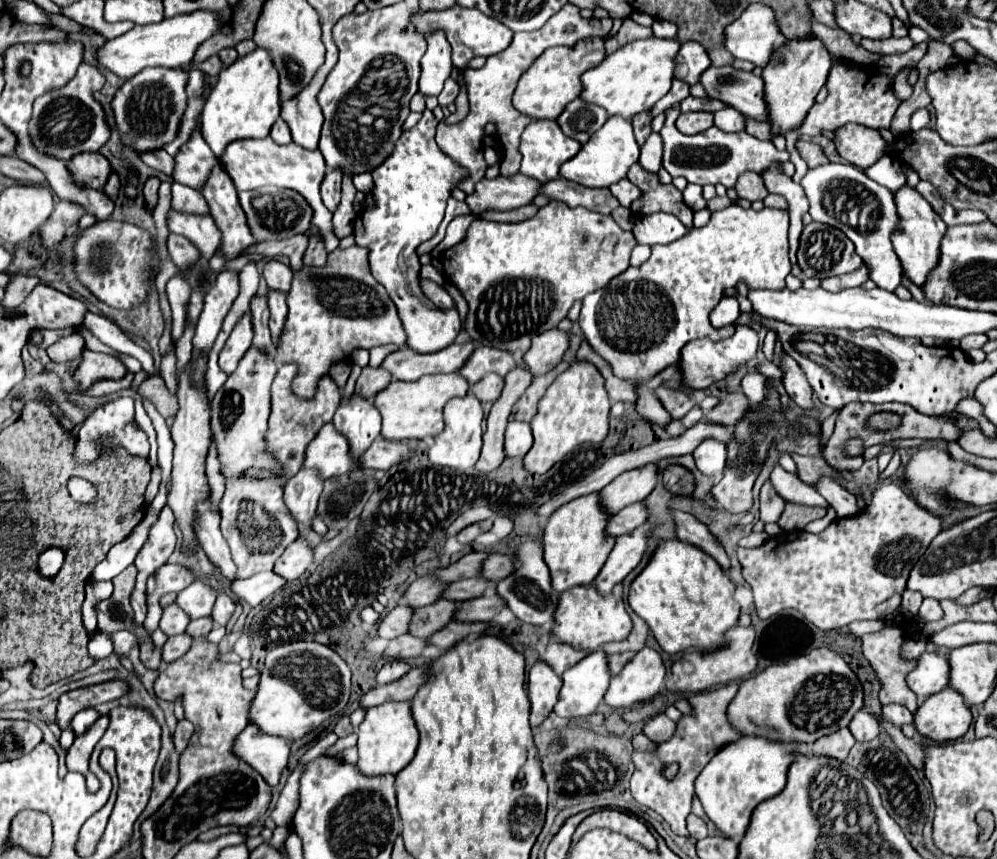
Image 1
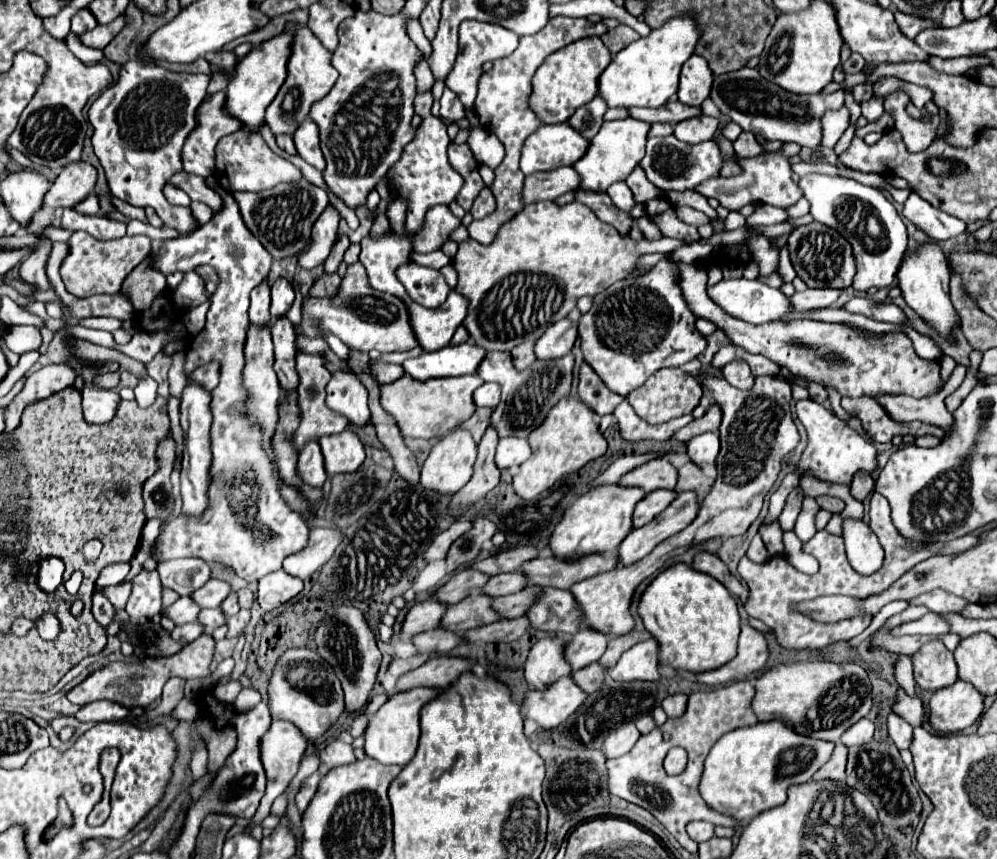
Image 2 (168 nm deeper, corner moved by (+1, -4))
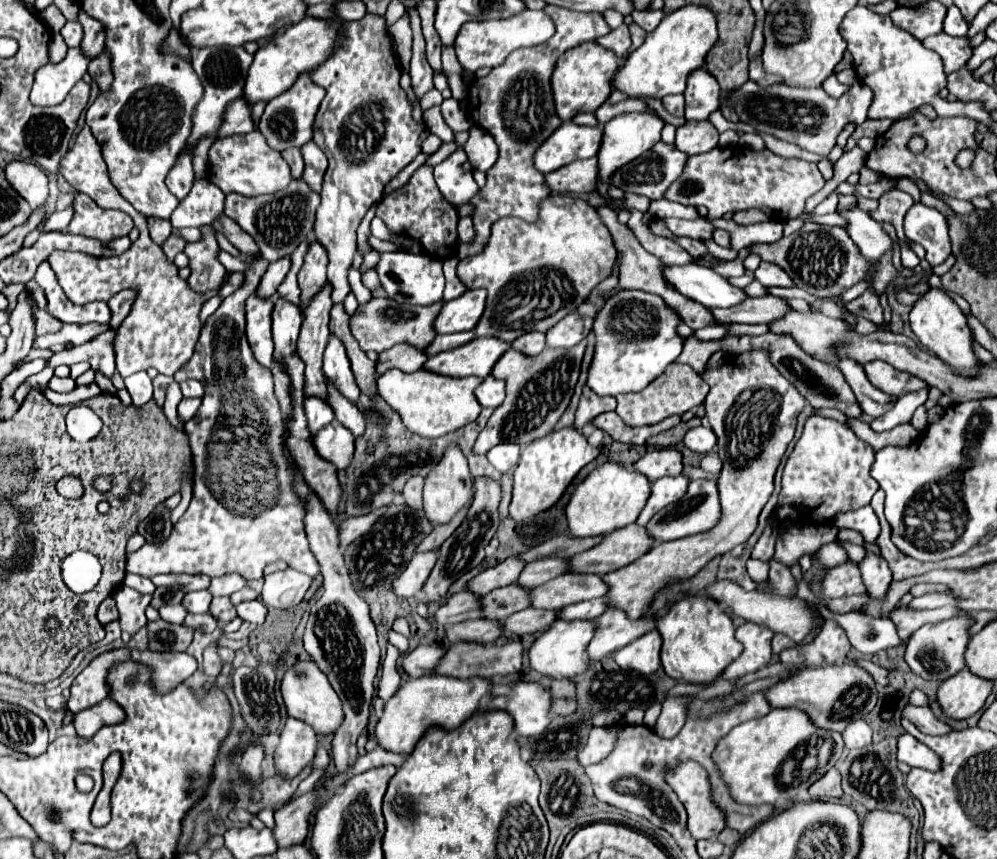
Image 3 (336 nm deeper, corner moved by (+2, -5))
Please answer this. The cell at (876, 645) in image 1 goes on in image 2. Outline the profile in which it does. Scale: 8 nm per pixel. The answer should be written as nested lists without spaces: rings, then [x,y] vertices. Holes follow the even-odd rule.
[[[898,689],[898,695],[896,695],[896,703],[892,705],[892,711],[900,717],[904,717],[910,725],[918,727],[922,723],[922,717],[924,717],[924,707],[922,707],[922,701],[918,697],[910,697],[904,689]]]

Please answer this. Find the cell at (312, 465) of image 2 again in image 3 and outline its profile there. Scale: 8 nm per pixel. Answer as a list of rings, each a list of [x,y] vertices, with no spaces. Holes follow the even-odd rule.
[[[307,396],[305,398],[305,414],[307,414],[307,422],[309,422],[309,430],[315,434],[317,430],[321,430],[323,426],[327,426],[335,416],[331,414],[331,406],[327,406],[327,402],[319,396]]]

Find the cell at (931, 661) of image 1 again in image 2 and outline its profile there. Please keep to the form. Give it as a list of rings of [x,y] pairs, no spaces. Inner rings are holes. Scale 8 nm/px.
[[[936,643],[924,645],[918,653],[912,655],[914,661],[914,679],[916,685],[924,691],[938,691],[956,683],[956,663],[952,653]]]

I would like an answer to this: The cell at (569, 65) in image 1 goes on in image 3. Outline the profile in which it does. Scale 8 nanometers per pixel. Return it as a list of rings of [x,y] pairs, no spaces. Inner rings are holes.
[[[585,42],[567,50],[555,66],[551,86],[555,94],[555,108],[563,122],[571,120],[579,112],[595,112],[613,90],[613,76],[619,68],[617,56],[611,50],[605,50],[597,42]]]

